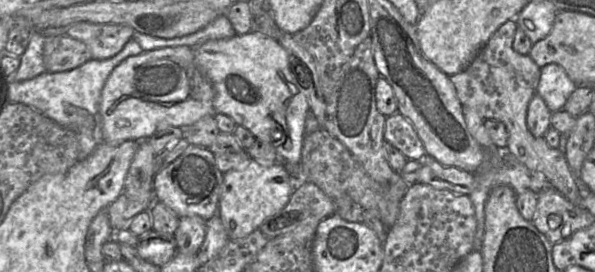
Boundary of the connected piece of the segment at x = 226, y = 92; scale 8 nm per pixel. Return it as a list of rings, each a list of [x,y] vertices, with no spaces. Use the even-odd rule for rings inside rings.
[[[251,30],[249,33],[244,35],[235,35],[230,38],[206,41],[202,44],[193,47],[193,51],[196,64],[205,73],[205,75],[208,77],[213,86],[214,114],[222,113],[231,117],[237,123],[237,125],[243,125],[245,128],[249,129],[253,133],[256,139],[259,139],[263,142],[272,143],[273,138],[274,141],[279,144],[275,144],[276,151],[281,158],[281,162],[279,163],[283,163],[290,172],[291,176],[295,178],[295,168],[297,168],[300,164],[304,138],[306,136],[305,125],[307,120],[307,114],[309,112],[309,104],[304,90],[297,82],[290,68],[289,55],[286,49],[277,40]]]

